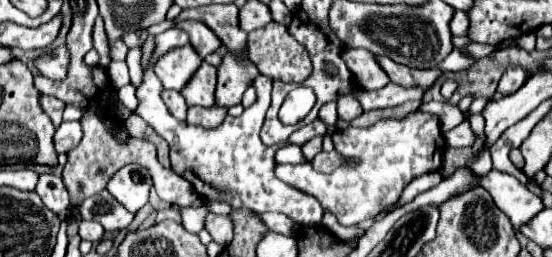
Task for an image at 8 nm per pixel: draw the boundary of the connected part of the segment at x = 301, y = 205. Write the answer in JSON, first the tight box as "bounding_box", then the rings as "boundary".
{"bounding_box":[136,28,322,226],"boundary":[[[170,28],[164,34],[154,36],[156,48],[152,52],[152,58],[148,62],[148,68],[144,70],[144,80],[136,88],[136,98],[138,98],[138,108],[136,114],[148,122],[170,146],[170,160],[172,160],[172,170],[178,172],[182,178],[188,180],[188,170],[200,178],[202,182],[210,184],[218,198],[228,202],[232,208],[250,208],[256,212],[282,212],[288,218],[292,218],[300,226],[314,226],[322,220],[322,208],[316,200],[306,196],[304,192],[298,192],[296,188],[290,188],[282,184],[274,176],[274,154],[282,144],[276,146],[264,146],[260,140],[260,128],[264,124],[264,114],[271,103],[272,80],[266,76],[258,76],[253,81],[256,87],[256,102],[246,108],[240,116],[226,116],[224,124],[212,130],[198,128],[198,126],[188,126],[186,122],[176,120],[170,116],[166,104],[160,98],[162,84],[158,76],[154,74],[154,64],[160,56],[166,52],[180,48],[188,44],[186,32],[178,28]]]}

